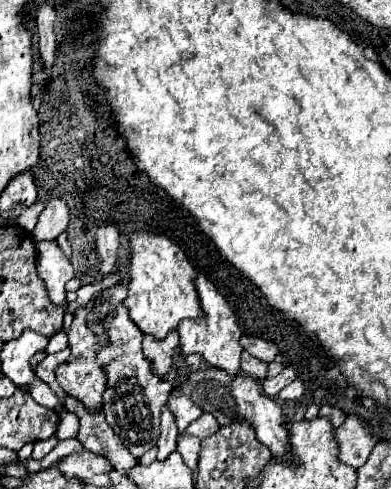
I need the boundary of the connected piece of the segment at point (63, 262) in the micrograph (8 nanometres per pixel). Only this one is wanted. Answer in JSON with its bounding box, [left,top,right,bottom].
[36,242,74,306]

